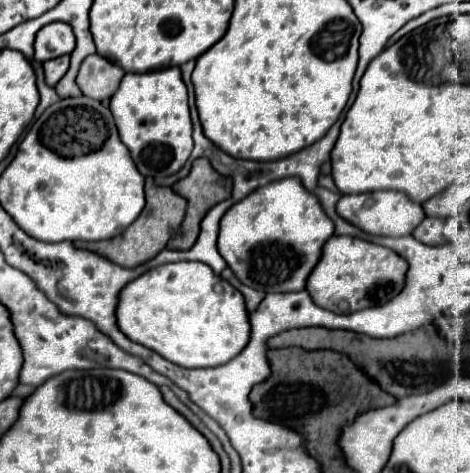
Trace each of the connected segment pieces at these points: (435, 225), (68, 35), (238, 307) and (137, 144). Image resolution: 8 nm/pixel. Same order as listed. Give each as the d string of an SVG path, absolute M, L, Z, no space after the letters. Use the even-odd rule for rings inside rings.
M424 218L420 226L412 232L412 236L424 244L440 244L440 234L444 234L446 228L446 218Z
M52 22L38 30L34 42L34 60L46 62L74 50L74 32L66 22Z
M176 262L162 264L132 280L120 292L120 302L116 308L116 318L120 330L134 342L158 352L162 358L182 366L182 368L216 368L238 356L238 352L248 344L250 322L248 310L244 306L244 296L240 290L224 282L206 264L200 262Z
M164 68L146 74L124 74L120 88L110 100L120 140L128 146L132 160L142 176L172 176L192 152L192 122L188 112L188 92L180 68ZM162 148L162 150L144 150Z

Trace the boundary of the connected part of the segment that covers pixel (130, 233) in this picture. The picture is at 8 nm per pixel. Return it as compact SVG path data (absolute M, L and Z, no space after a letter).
M146 178L146 206L142 214L128 226L122 236L112 238L112 240L100 240L100 242L76 242L78 248L96 252L100 256L106 256L110 262L116 262L122 268L136 268L148 260L152 260L158 252L166 248L166 242L172 238L172 234L178 232L182 220L184 220L184 210L186 210L186 200L178 194L172 192L172 188L156 186L152 178Z

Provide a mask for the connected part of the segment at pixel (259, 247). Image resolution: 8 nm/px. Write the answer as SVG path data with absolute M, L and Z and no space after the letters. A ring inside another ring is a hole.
M282 178L254 190L224 214L218 250L246 286L262 292L298 292L306 288L322 246L332 234L334 224L324 214L320 200L304 190L300 178Z

